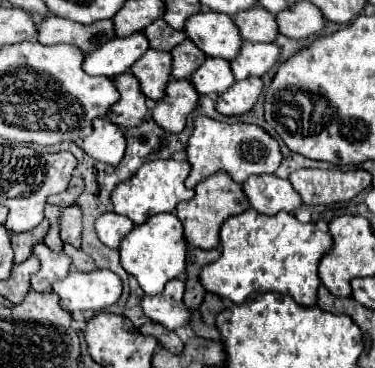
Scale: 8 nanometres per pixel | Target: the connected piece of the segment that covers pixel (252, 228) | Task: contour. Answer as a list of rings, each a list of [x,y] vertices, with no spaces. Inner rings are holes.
[[[255,209],[229,217],[221,227],[223,253],[215,263],[201,269],[201,283],[207,291],[221,295],[233,303],[245,303],[253,295],[275,291],[289,295],[299,303],[313,307],[317,303],[319,259],[333,247],[333,237],[315,227],[315,223],[299,223],[295,215],[277,213],[265,217]]]

